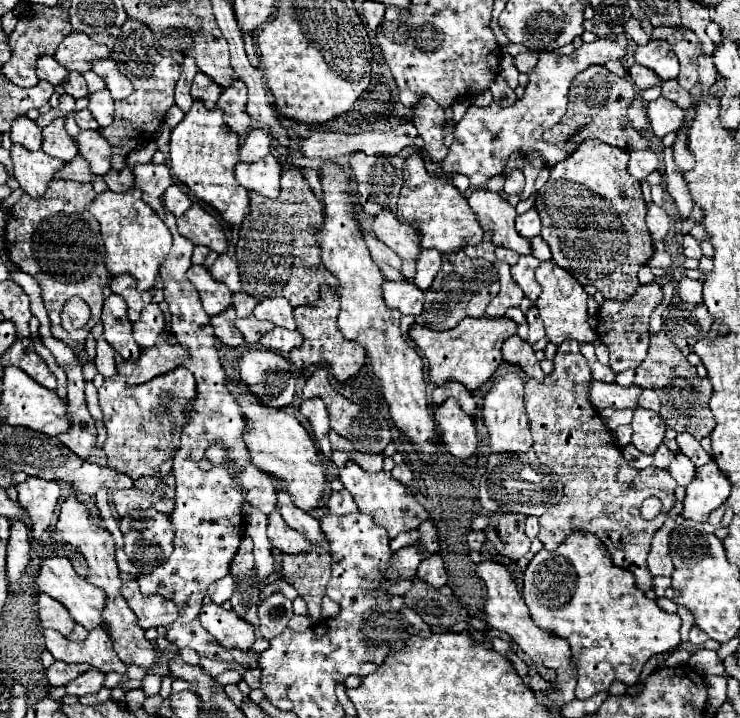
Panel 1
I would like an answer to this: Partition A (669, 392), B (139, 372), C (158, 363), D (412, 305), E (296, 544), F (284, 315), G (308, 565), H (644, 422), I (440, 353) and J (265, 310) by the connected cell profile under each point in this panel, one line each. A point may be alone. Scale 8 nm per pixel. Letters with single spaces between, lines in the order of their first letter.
A
B C
D
E
F J
G
H
I

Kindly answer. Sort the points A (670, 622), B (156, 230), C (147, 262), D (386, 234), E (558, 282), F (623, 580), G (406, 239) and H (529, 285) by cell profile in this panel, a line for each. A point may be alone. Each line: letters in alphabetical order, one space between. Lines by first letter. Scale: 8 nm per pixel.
A F
B C
D G
E
H

